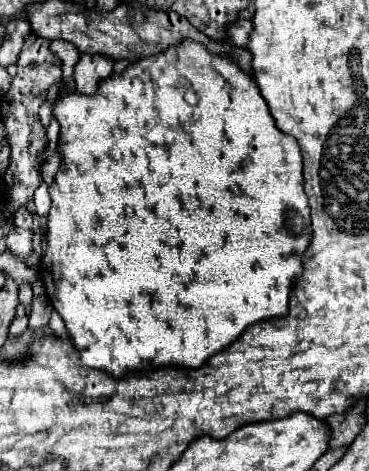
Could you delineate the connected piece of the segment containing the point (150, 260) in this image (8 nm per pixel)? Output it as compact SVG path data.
M186 40L186 44L180 44L174 52L166 52L166 56L148 56L146 60L138 60L138 64L130 64L124 72L112 74L100 82L100 88L92 98L78 94L60 98L54 116L60 122L62 164L50 184L52 208L48 212L46 232L48 250L46 258L42 256L40 276L54 310L62 316L72 344L86 366L104 370L112 378L120 378L126 372L144 372L164 366L202 368L210 356L230 346L248 326L288 316L290 292L304 270L302 254L310 246L314 232L308 198L304 194L302 154L298 142L276 126L256 82L230 58L214 56L200 42Z

